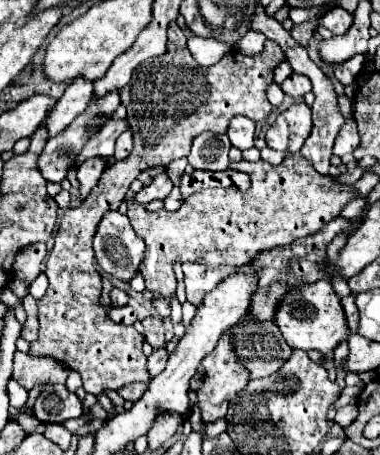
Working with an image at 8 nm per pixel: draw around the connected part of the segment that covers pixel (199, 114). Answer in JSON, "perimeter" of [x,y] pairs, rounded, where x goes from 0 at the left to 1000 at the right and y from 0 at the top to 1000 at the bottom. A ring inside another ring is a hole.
{"perimeter":[[[466,48],[445,53],[439,75],[445,75],[439,114],[424,127],[397,127],[397,132],[382,132],[371,145],[361,145],[361,154],[350,154],[350,171],[345,171],[339,189],[313,198],[318,229],[334,237],[334,268],[339,268],[339,281],[355,303],[355,325],[329,352],[303,356],[297,365],[287,365],[271,378],[261,404],[234,422],[234,435],[224,435],[213,444],[213,453],[171,462],[161,492],[155,492],[155,510],[145,514],[145,536],[124,567],[118,607],[129,611],[129,633],[124,633],[124,646],[108,659],[97,659],[108,721],[103,721],[103,743],[92,752],[82,752],[76,778],[82,782],[134,782],[134,787],[176,800],[187,813],[213,822],[224,862],[250,866],[250,870],[261,870],[271,857],[313,857],[318,848],[345,844],[345,840],[392,840],[397,835],[387,822],[387,782],[371,769],[371,756],[376,756],[371,734],[345,716],[334,721],[334,716],[303,712],[287,699],[292,677],[276,677],[266,668],[266,602],[245,585],[245,571],[250,571],[245,514],[255,505],[255,488],[266,488],[276,466],[313,457],[345,400],[361,391],[366,378],[376,378],[387,369],[439,365],[450,352],[487,347],[497,338],[508,303],[524,290],[550,286],[561,295],[592,295],[603,264],[624,251],[639,251],[671,268],[703,259],[718,246],[718,233],[703,220],[703,193],[718,180],[718,154],[734,145],[734,136],[755,132],[750,114],[739,114],[739,101],[729,101],[729,92],[718,92],[718,88],[703,88],[697,105],[676,123],[639,123],[613,110],[613,114],[592,119],[592,127],[582,127],[576,141],[534,149],[534,145],[518,145],[518,136],[497,119],[492,84],[487,84],[482,66],[466,57]]]}

